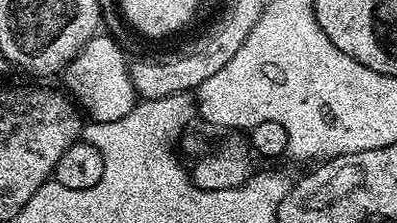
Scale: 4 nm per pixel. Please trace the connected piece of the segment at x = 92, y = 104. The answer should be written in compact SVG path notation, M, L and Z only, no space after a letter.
M104 33L93 36L85 48L64 68L64 90L75 100L76 106L94 123L119 121L119 117L130 117L134 114L133 102L139 96L133 90L133 77L129 74L130 60L125 59L121 47Z

